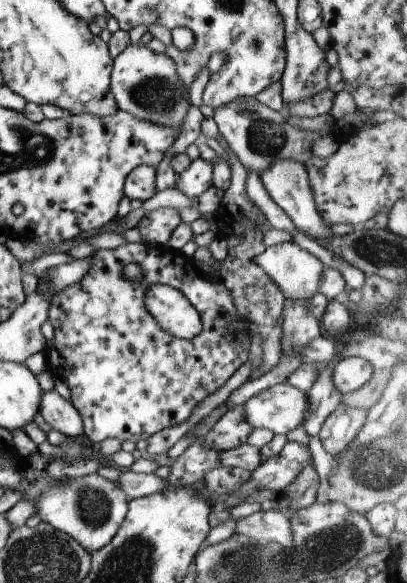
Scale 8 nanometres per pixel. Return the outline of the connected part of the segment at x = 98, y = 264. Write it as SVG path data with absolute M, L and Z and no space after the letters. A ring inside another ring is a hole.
M142 241L140 243L126 242L126 245L122 245L122 247L117 247L116 249L98 249L90 256L90 259L92 259L92 267L90 267L90 271L86 273L84 279L82 279L80 283L74 283L74 285L70 285L70 287L62 289L60 293L56 293L53 297L50 303L50 309L48 309L48 319L54 328L54 341L52 341L52 345L44 346L43 353L49 363L48 371L50 371L53 376L61 378L68 383L71 404L81 415L85 437L91 445L97 448L99 443L110 437L119 439L120 442L130 441L136 444L140 440L146 441L152 437L154 433L166 427L178 425L186 420L188 421L194 408L211 393L214 393L217 389L222 387L222 385L228 381L228 378L231 377L243 363L246 363L248 360L248 353L250 352L250 341L244 339L244 337L234 339L234 337L232 337L232 331L236 330L230 329L235 322L242 321L242 319L245 318L238 313L238 309L236 309L236 305L234 305L234 299L232 299L232 295L230 295L224 283L202 272L197 261L193 257L185 255L182 250L172 250L167 246L159 248L151 247ZM130 263L140 265L140 269L144 271L144 279L142 279L142 281L132 283L132 281L128 281L128 279L122 275L122 269L124 269L126 265L130 265ZM154 283L174 286L180 293L183 293L188 298L188 301L194 306L194 309L198 311L202 322L202 331L200 331L200 335L196 335L196 337L192 339L180 339L174 337L174 335L170 335L170 333L166 333L166 331L156 323L156 319L148 313L148 309L146 309L146 305L144 305L144 295L146 295L146 291L150 289L150 285L154 285Z

